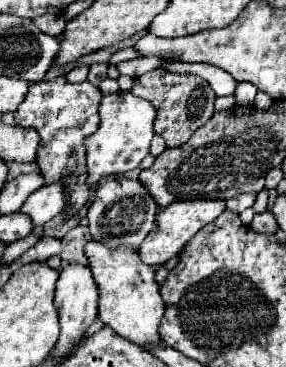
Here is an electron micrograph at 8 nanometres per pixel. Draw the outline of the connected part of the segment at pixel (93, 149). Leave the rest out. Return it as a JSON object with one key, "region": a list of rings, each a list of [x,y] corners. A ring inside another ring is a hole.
{"region":[[[117,91],[113,95],[103,95],[99,115],[101,115],[99,129],[85,139],[89,185],[91,185],[91,197],[87,205],[91,205],[93,201],[93,193],[97,189],[99,179],[107,175],[125,175],[127,171],[135,169],[141,163],[141,159],[149,153],[149,145],[155,135],[153,121],[157,117],[157,109],[149,101],[135,97],[133,93]]]}

